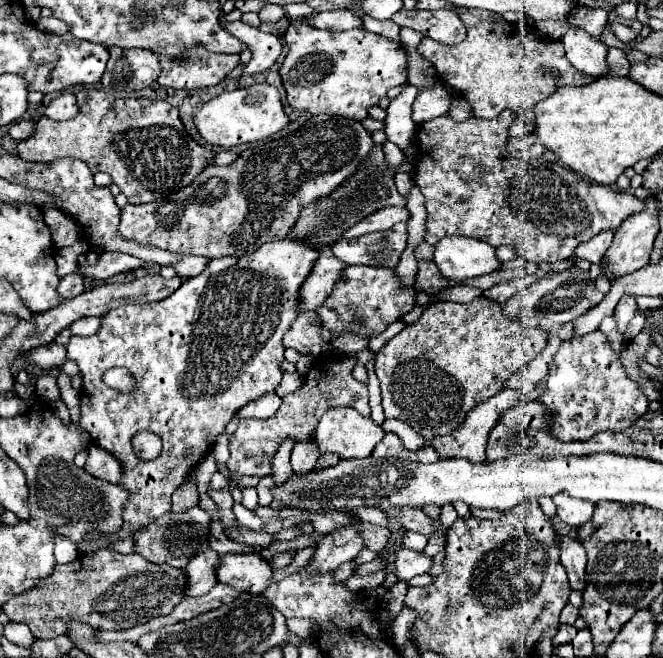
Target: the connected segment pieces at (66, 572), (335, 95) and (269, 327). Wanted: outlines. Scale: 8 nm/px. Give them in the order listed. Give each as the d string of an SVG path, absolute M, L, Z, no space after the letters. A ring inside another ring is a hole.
M100 548L98 552L78 556L72 564L56 564L54 572L40 580L30 590L24 590L10 598L2 610L14 622L24 622L36 638L54 638L56 636L56 618L76 618L80 622L92 624L98 630L128 630L130 626L140 626L140 622L150 622L156 616L168 616L186 596L188 580L184 570L176 570L172 566L154 564L140 554L120 554L108 548Z
M290 24L284 40L288 44L288 54L280 66L280 76L286 88L286 100L296 110L306 110L310 114L330 114L344 116L354 120L364 120L368 116L368 108L376 106L392 86L402 86L408 76L406 52L400 44L386 40L380 34L372 34L366 28L356 28L348 32L328 32L318 30L308 24Z
M286 236L260 246L260 250L256 250L252 256L210 260L202 274L188 278L168 298L150 304L124 304L104 314L102 326L98 330L102 336L92 334L70 338L66 348L68 358L76 360L84 378L80 392L80 424L90 434L92 444L108 450L122 462L124 476L120 486L130 490L130 500L124 506L124 526L120 534L98 538L92 536L86 540L124 540L130 532L144 528L168 512L174 488L178 488L186 474L200 464L206 452L210 452L216 436L224 432L230 418L244 404L276 390L284 374L280 366L284 362L282 336L300 314L300 286L304 284L304 278L308 278L318 252L320 250L306 240ZM114 366L124 366L130 370L134 378L134 388L130 392L118 392L102 382L102 374ZM140 430L150 430L162 438L162 452L158 458L142 460L134 454L132 438Z

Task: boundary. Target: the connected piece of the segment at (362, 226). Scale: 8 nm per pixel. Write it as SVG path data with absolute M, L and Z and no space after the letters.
M382 208L376 210L374 214L370 214L368 218L362 218L360 222L356 222L356 226L350 226L338 240L350 240L350 238L358 238L370 232L380 232L380 230L388 230L398 222L408 222L410 212L406 208Z

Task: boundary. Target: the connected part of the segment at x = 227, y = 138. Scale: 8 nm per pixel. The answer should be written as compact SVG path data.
M252 84L244 90L232 90L224 92L212 100L208 100L200 112L194 116L194 124L200 132L200 136L212 144L222 148L234 148L240 144L250 144L262 138L268 138L282 130L290 118L284 112L284 106L280 102L280 92L270 84Z

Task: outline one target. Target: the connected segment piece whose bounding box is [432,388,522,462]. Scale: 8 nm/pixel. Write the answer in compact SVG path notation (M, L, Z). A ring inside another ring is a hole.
M508 388L500 390L492 398L488 398L488 402L482 402L480 406L476 406L476 410L468 412L468 418L464 420L464 424L458 430L454 430L450 436L434 438L432 446L440 452L442 458L466 458L470 462L484 462L486 460L486 444L488 444L488 436L490 436L492 428L498 424L502 412L510 410L518 402L522 402L520 390L508 390Z

